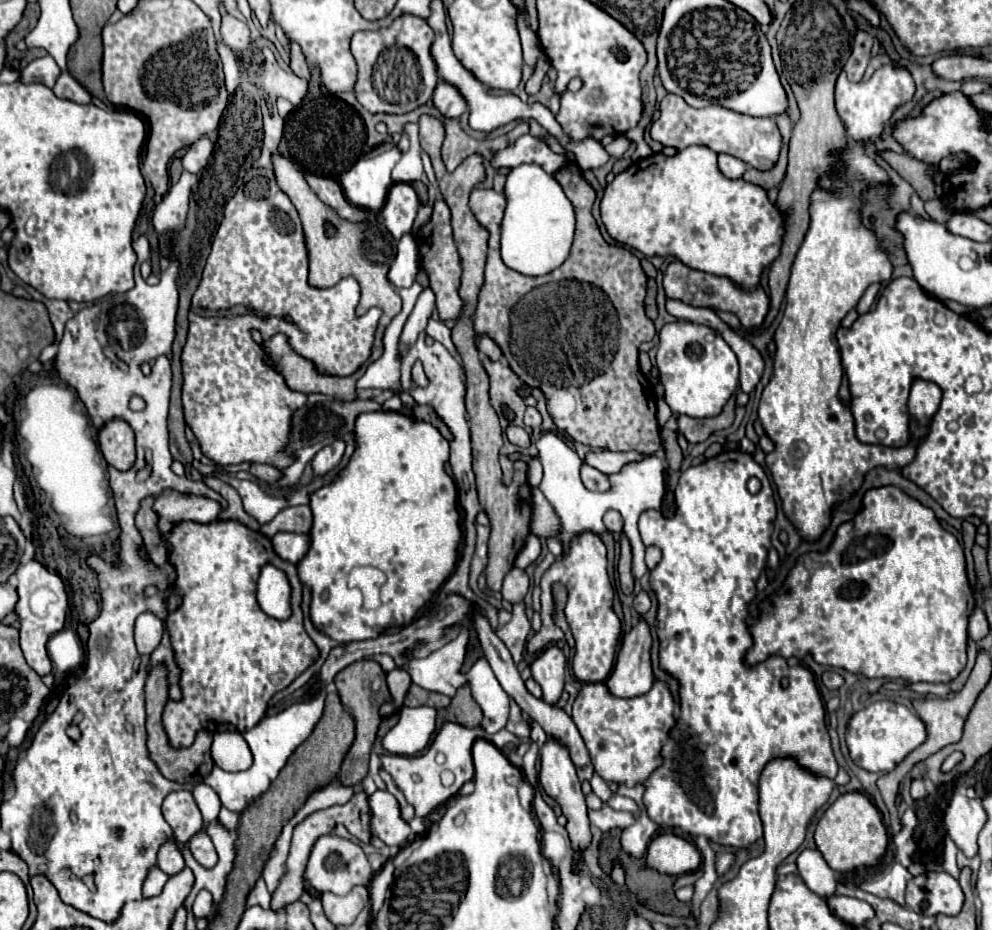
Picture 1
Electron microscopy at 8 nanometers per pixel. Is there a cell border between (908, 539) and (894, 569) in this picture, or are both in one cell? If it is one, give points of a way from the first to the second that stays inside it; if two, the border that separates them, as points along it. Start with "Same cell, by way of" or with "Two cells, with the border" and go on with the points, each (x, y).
Same cell, by way of (906, 554)

